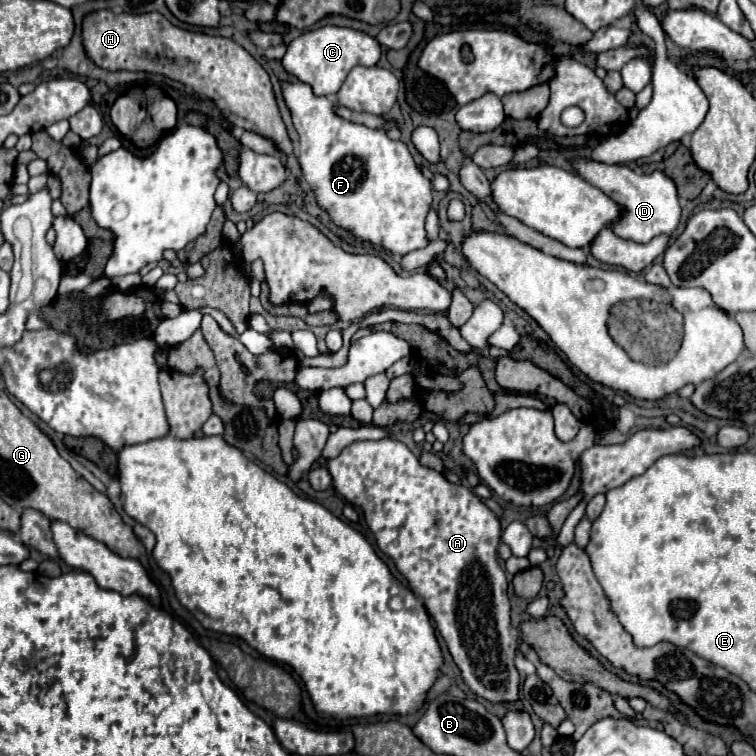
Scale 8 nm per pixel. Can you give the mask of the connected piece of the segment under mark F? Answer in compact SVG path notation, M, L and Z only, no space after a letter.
M282 83L286 105L292 113L294 127L300 135L298 161L302 167L304 185L316 195L316 203L326 211L332 223L362 243L372 243L394 257L404 257L414 249L428 245L424 221L432 203L432 185L418 171L408 147L402 141L392 141L386 131L370 129L360 123L352 123L336 113L336 105L328 97L316 97L306 83Z

